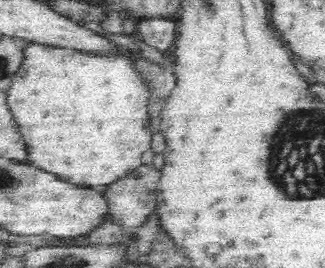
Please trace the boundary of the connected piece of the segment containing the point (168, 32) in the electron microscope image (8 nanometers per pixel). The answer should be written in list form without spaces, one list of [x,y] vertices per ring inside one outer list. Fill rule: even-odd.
[[[143,17],[136,20],[135,30],[142,40],[160,52],[167,50],[177,37],[176,20],[165,17]]]

